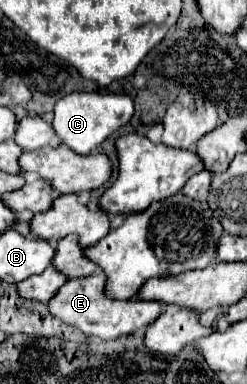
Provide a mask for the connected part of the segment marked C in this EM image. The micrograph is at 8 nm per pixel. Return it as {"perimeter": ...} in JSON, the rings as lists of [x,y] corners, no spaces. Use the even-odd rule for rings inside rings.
{"perimeter":[[[70,93],[62,97],[54,105],[54,121],[52,127],[60,141],[68,145],[78,155],[92,153],[108,135],[112,135],[118,127],[126,125],[134,115],[134,105],[128,95],[112,95],[112,93]]]}

